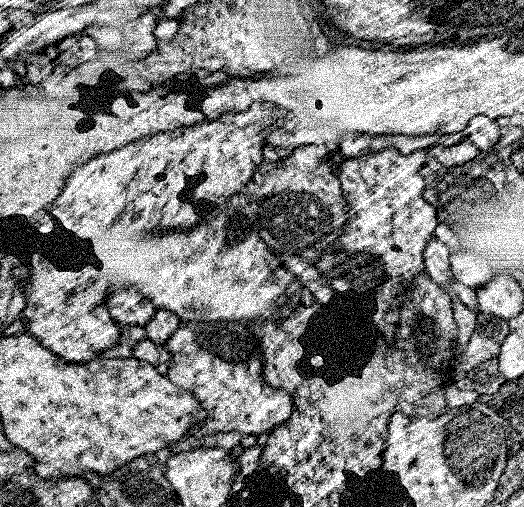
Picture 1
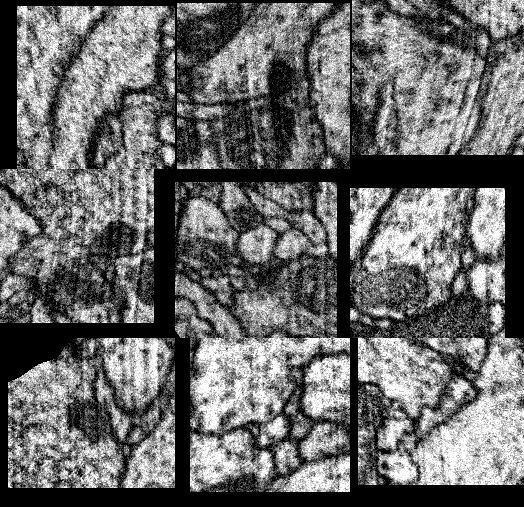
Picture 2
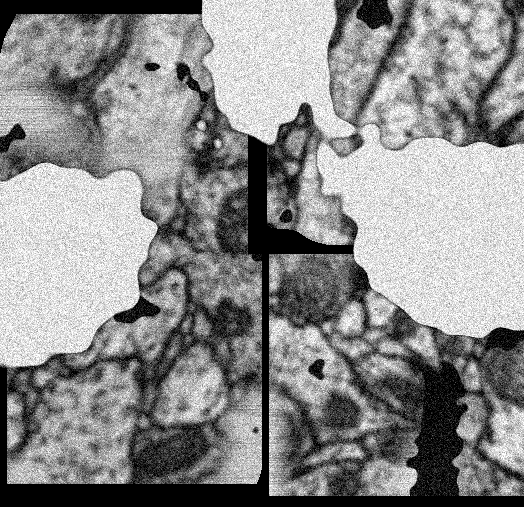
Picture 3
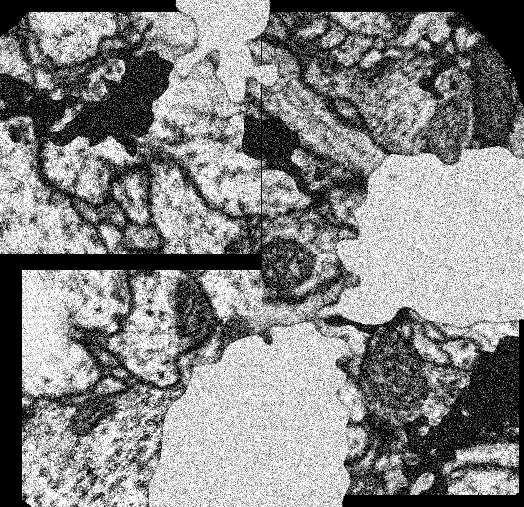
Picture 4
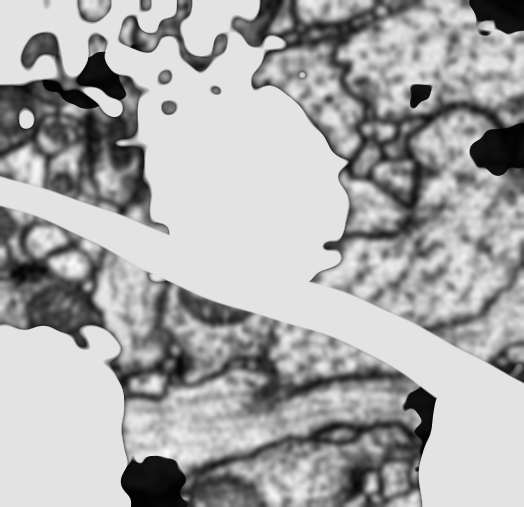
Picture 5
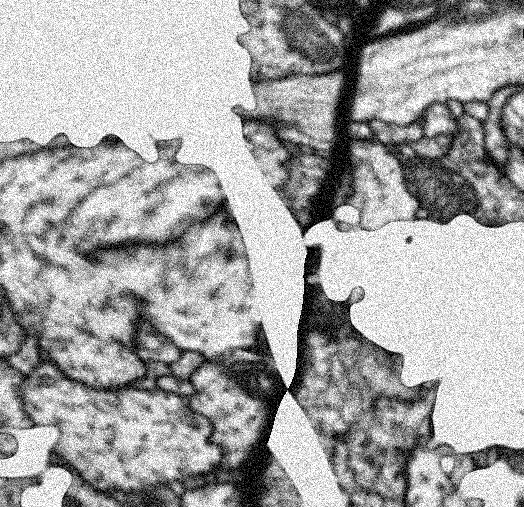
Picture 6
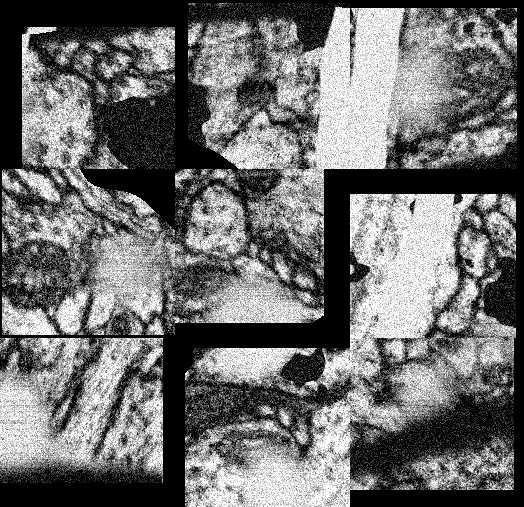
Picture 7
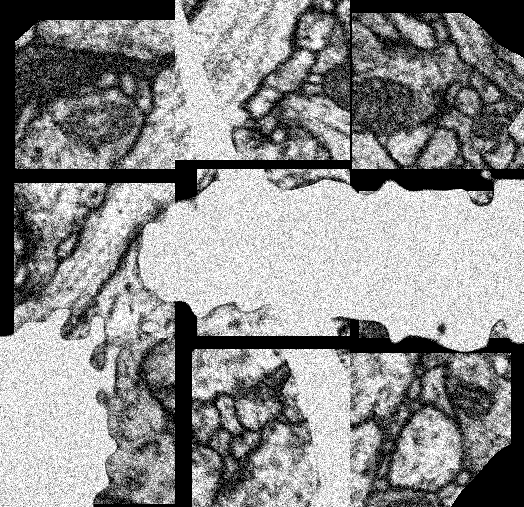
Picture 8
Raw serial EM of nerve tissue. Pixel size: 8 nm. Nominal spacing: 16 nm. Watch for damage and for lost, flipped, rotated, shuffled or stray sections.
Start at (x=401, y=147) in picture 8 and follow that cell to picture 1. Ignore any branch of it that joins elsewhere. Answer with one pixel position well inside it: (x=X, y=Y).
(x=472, y=270)

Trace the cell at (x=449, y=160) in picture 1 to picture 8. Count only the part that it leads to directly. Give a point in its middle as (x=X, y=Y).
(x=330, y=59)

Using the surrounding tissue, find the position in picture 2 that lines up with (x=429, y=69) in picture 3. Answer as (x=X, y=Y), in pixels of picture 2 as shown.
(x=41, y=24)

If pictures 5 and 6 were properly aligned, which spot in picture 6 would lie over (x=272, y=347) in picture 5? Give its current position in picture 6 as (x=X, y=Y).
(x=285, y=160)

